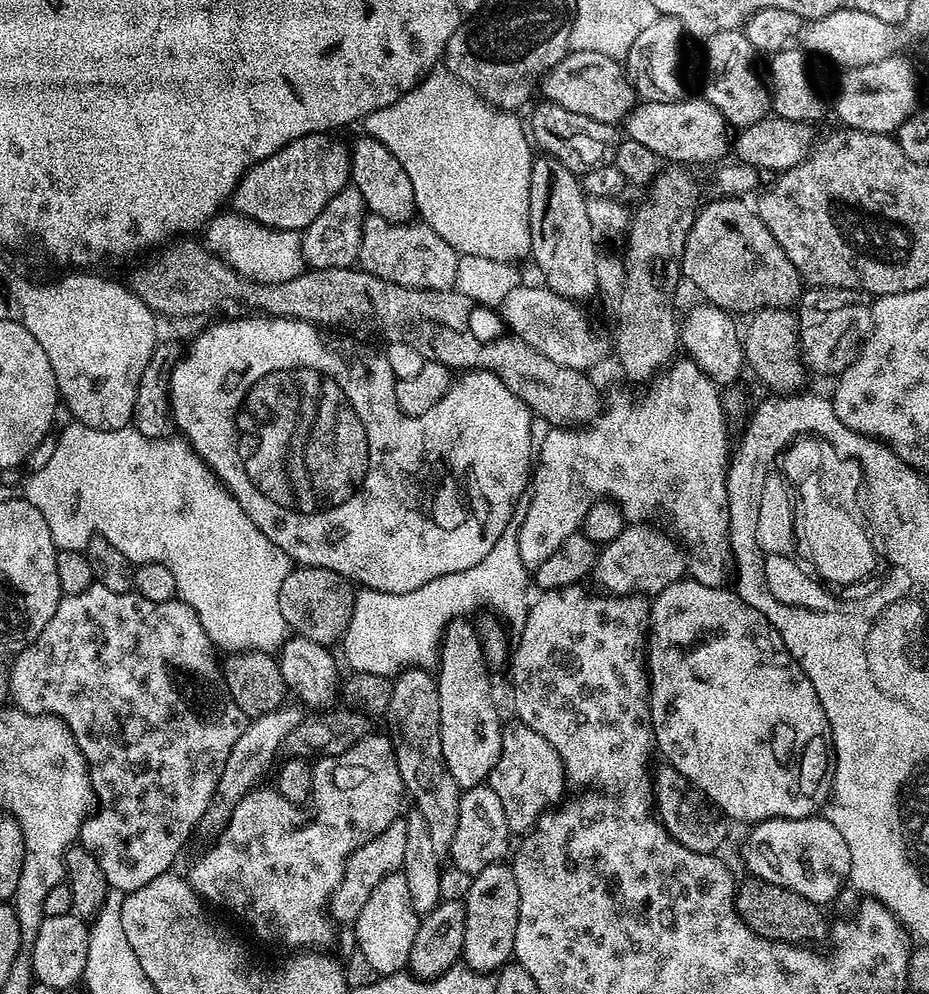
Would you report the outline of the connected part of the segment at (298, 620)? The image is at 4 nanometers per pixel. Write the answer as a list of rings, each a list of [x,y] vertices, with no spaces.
[[[296,566],[290,574],[286,574],[286,579],[282,581],[282,590],[278,590],[278,610],[282,610],[282,618],[295,635],[332,646],[350,626],[356,594],[353,581],[340,572],[329,568]]]

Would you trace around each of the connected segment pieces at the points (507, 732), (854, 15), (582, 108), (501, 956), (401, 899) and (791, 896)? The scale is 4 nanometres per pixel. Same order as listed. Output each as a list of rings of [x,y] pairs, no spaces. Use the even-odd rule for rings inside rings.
[[[512,718],[509,724],[507,721],[501,727],[500,733],[502,750],[486,782],[502,801],[509,833],[527,834],[543,812],[561,803],[565,795],[564,788],[566,789],[564,767],[554,746],[550,746],[550,742],[546,742],[546,738],[538,734],[538,730],[530,730],[530,726],[526,726],[519,718]]]
[[[839,8],[834,10],[834,14],[807,21],[800,32],[798,44],[813,57],[825,56],[830,63],[837,64],[840,70],[872,66],[904,52],[900,46],[900,32],[896,32],[896,28],[888,28],[889,24],[890,22],[882,22],[882,18],[874,18],[874,14],[866,14],[862,10]]]
[[[569,51],[558,66],[544,75],[543,99],[550,104],[566,106],[566,110],[574,110],[574,114],[586,114],[586,118],[594,118],[603,124],[619,125],[619,120],[621,123],[627,117],[638,100],[629,77],[628,80],[624,77],[620,66],[620,60],[602,53]]]
[[[501,862],[486,866],[486,870],[475,873],[472,878],[472,885],[464,900],[466,910],[466,938],[464,939],[463,963],[476,972],[485,974],[495,973],[513,959],[514,938],[516,927],[520,917],[520,895],[518,894],[518,882],[514,878],[511,867]]]
[[[397,870],[383,876],[378,886],[374,886],[370,898],[366,898],[362,914],[358,914],[358,918],[354,921],[356,944],[360,947],[365,962],[376,971],[373,973],[393,976],[395,972],[407,969],[417,923],[418,914],[410,902],[410,890],[406,887],[403,871]]]
[[[748,876],[735,887],[733,900],[736,912],[743,921],[760,937],[784,943],[804,944],[808,939],[818,940],[828,932],[828,924],[822,916],[823,909],[796,891],[778,887],[759,877]]]

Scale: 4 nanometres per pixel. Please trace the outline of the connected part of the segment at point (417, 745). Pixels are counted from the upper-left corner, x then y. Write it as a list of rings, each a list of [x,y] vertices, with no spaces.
[[[406,668],[395,677],[392,680],[387,720],[386,732],[392,741],[392,749],[407,795],[416,799],[415,811],[420,812],[422,818],[426,818],[436,853],[451,853],[454,830],[458,826],[458,806],[462,789],[454,782],[442,758],[440,699],[436,676],[422,668]]]

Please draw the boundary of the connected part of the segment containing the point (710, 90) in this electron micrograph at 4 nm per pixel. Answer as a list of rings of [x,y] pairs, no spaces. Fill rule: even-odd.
[[[728,26],[716,30],[708,40],[708,73],[704,76],[703,99],[724,115],[733,129],[739,130],[762,122],[772,112],[772,93],[769,85],[756,73],[758,53],[743,30]]]

